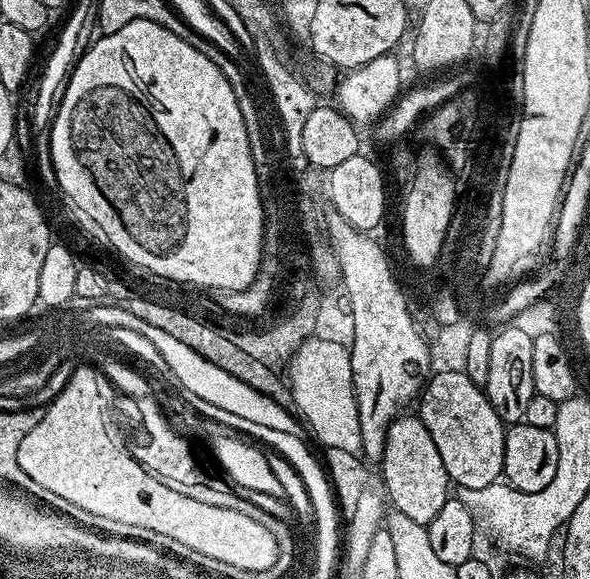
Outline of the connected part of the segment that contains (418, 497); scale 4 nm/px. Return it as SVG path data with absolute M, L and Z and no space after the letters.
M399 415L386 431L380 480L393 511L408 514L412 522L427 525L436 518L440 506L451 499L452 481L444 470L444 458L440 458L440 450L436 450L436 442L432 442L432 434L428 434L424 422L417 415L406 415Z

